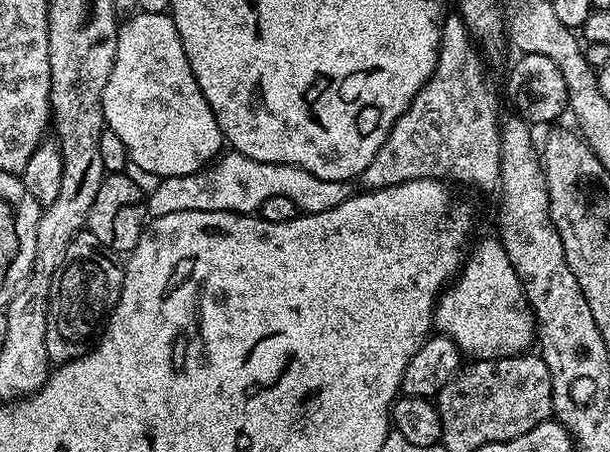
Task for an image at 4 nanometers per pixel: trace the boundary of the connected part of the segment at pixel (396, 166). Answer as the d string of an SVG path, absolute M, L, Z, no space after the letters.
M447 16L439 28L439 55L433 72L427 82L417 92L409 108L401 117L398 125L389 132L385 144L373 156L369 168L361 175L368 191L383 190L387 186L396 186L418 178L437 178L448 183L464 182L467 186L476 186L479 190L494 191L499 184L499 128L501 113L495 107L495 94L487 83L487 74L483 71L484 55L481 53L471 33L458 16Z

